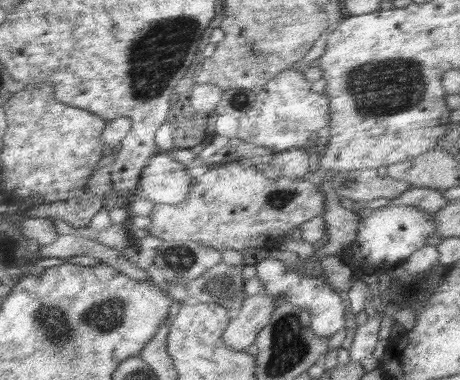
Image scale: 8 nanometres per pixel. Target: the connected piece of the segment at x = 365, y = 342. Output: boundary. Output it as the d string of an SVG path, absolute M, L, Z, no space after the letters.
M381 312L374 317L367 317L363 324L354 327L354 338L352 338L352 344L349 345L350 363L363 361L374 351L378 340L380 340L378 337L380 326L382 326Z

